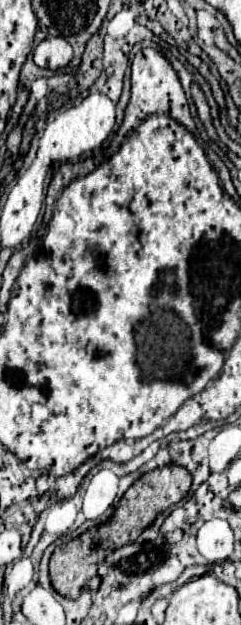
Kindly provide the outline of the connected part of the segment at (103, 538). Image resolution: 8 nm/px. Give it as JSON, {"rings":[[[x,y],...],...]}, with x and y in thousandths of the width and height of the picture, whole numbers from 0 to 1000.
{"rings":[[[730,742],[647,749],[614,758],[598,758],[589,765],[573,765],[515,787],[498,803],[481,806],[481,816],[473,816],[473,826],[456,829],[456,835],[398,842],[398,845],[365,848],[357,854],[307,861],[282,870],[241,874],[224,880],[224,886],[207,893],[207,928],[216,928],[216,938],[232,941],[232,947],[274,957],[324,957],[340,941],[365,934],[365,928],[398,922],[407,902],[432,899],[448,880],[498,877],[498,874],[564,864],[573,854],[589,854],[589,848],[614,845],[664,819],[697,816],[705,810],[739,806],[755,797],[772,797],[788,774],[797,774],[788,755],[772,755],[772,749],[730,746]]]}

